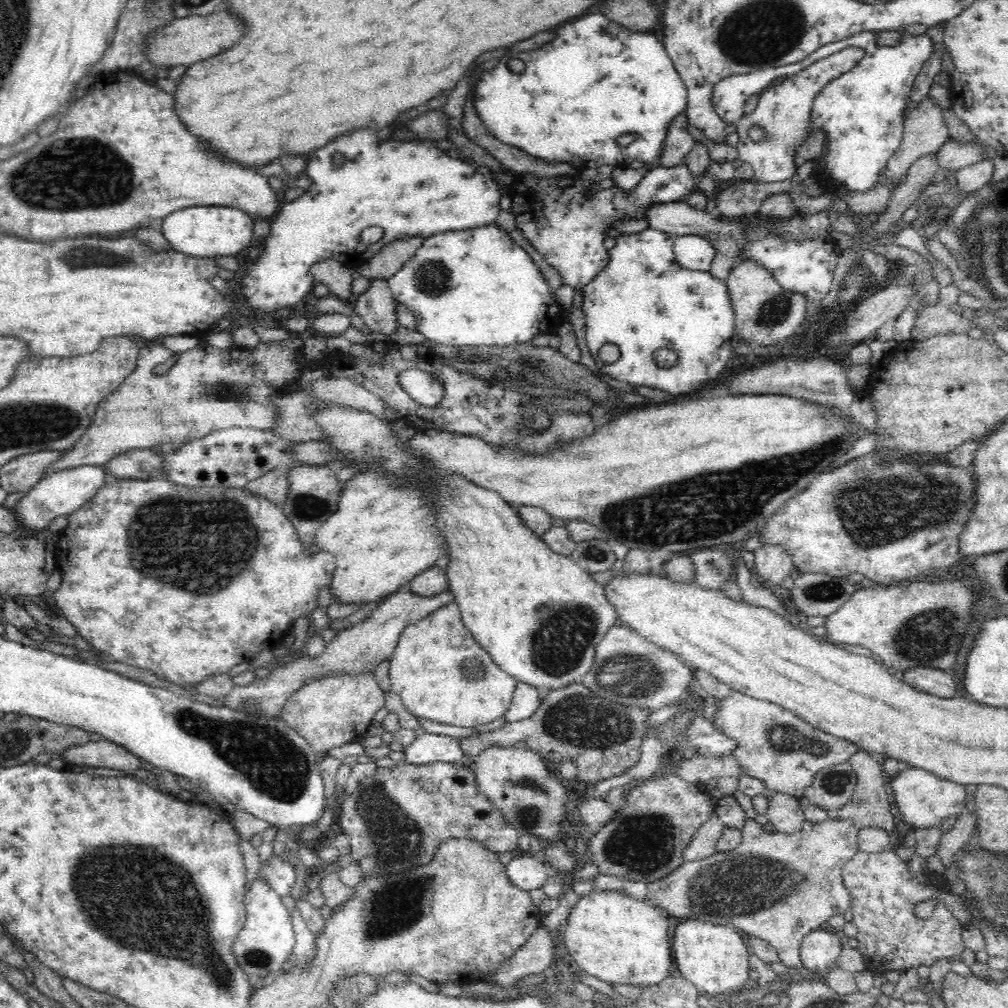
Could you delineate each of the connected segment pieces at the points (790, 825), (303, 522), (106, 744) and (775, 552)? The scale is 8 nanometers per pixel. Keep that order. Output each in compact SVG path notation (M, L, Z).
M776 793L769 798L768 807L769 808L765 816L774 825L774 828L778 833L794 834L802 831L805 821L805 802L803 800L789 794Z
M302 465L288 470L288 496L284 502L283 511L286 517L296 527L304 546L310 547L316 540L316 530L328 520L329 515L336 510L343 487L336 474L327 465Z
M108 740L88 742L78 747L71 747L62 751L62 754L62 760L65 764L113 768L114 770L126 770L131 773L145 763L126 750L124 746Z
M766 544L754 551L756 575L766 586L782 585L792 572L792 557L781 544Z

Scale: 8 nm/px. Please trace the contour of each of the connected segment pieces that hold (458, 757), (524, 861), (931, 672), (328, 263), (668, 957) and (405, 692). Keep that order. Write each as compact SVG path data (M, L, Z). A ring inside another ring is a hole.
M427 732L422 733L410 746L404 748L404 755L404 761L408 764L459 764L466 758L457 738Z
M522 851L507 864L507 873L516 887L529 891L542 889L551 871L541 857Z
M918 666L903 673L904 681L918 691L940 698L952 698L956 694L956 684L949 670Z
M324 260L324 262L316 262L311 267L310 273L314 278L326 284L330 295L336 295L342 300L350 297L352 292L352 281L355 270L336 260Z
M592 890L579 897L570 911L563 942L581 972L608 984L650 986L662 982L673 964L666 914L648 901L618 891Z
M452 601L418 622L408 625L400 635L390 660L389 678L393 692L402 698L406 709L415 717L428 719L444 725L474 728L504 717L512 706L517 682L502 670L493 658L472 636L461 617L461 610Z

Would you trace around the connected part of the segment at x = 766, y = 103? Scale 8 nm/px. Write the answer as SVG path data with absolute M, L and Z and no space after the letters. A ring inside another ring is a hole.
M846 47L844 50L817 60L792 78L760 93L755 110L750 114L744 114L736 122L739 134L737 144L739 159L752 166L753 180L780 182L796 174L797 166L794 164L794 155L796 148L808 138L809 128L807 126L810 122L814 98L830 80L852 70L861 58L864 58L864 51L860 47ZM753 126L762 127L766 131L766 138L762 142L754 142L749 137L748 131Z

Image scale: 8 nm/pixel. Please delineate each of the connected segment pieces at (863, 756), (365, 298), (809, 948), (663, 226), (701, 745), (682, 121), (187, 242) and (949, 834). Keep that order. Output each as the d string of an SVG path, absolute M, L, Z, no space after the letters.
M862 749L858 750L849 761L857 774L855 791L852 798L842 808L828 811L829 819L850 820L859 830L867 827L878 827L888 831L892 838L894 835L898 836L900 828L894 819L895 808L890 805L888 792L886 792L886 781L889 778L883 770L881 759Z
M386 279L370 280L369 287L358 297L353 308L372 334L390 336L399 326L395 298Z
M812 930L801 942L799 953L802 965L817 974L835 967L842 950L842 938L835 931Z
M685 200L650 206L644 219L652 229L660 230L673 237L699 235L704 239L708 239L708 242L712 243L712 246L716 249L716 258L714 258L709 272L722 281L728 280L729 272L732 271L732 268L739 261L740 252L744 250L744 246L748 243L747 224L745 222L735 220L735 217L712 215L706 212L706 210L696 210L689 206Z
M696 716L692 720L686 731L686 739L698 751L698 755L704 757L733 755L734 750L740 748L734 739L716 729L712 720L706 720L703 716Z
M685 110L670 121L664 140L664 148L656 165L673 167L682 163L695 144L694 138L688 132L688 125Z
M192 206L164 217L162 235L176 252L206 258L238 254L250 246L256 219L244 210L226 206Z
M963 811L958 815L954 827L942 833L937 848L937 854L945 868L953 864L953 856L968 843L972 838L977 826L977 815L975 812Z

